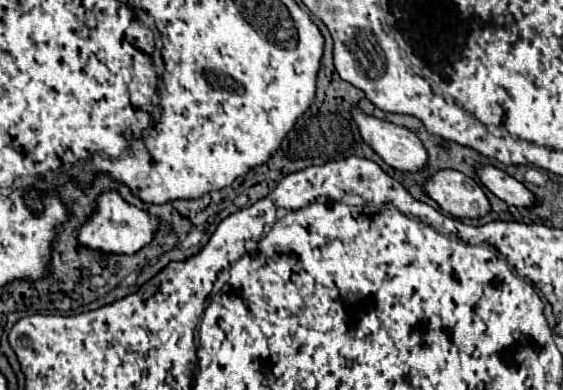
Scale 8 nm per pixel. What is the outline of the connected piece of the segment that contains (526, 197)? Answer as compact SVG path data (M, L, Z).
M488 165L484 169L478 169L478 175L482 183L502 201L514 207L532 207L534 205L534 193L528 191L520 181L510 177L508 173Z

